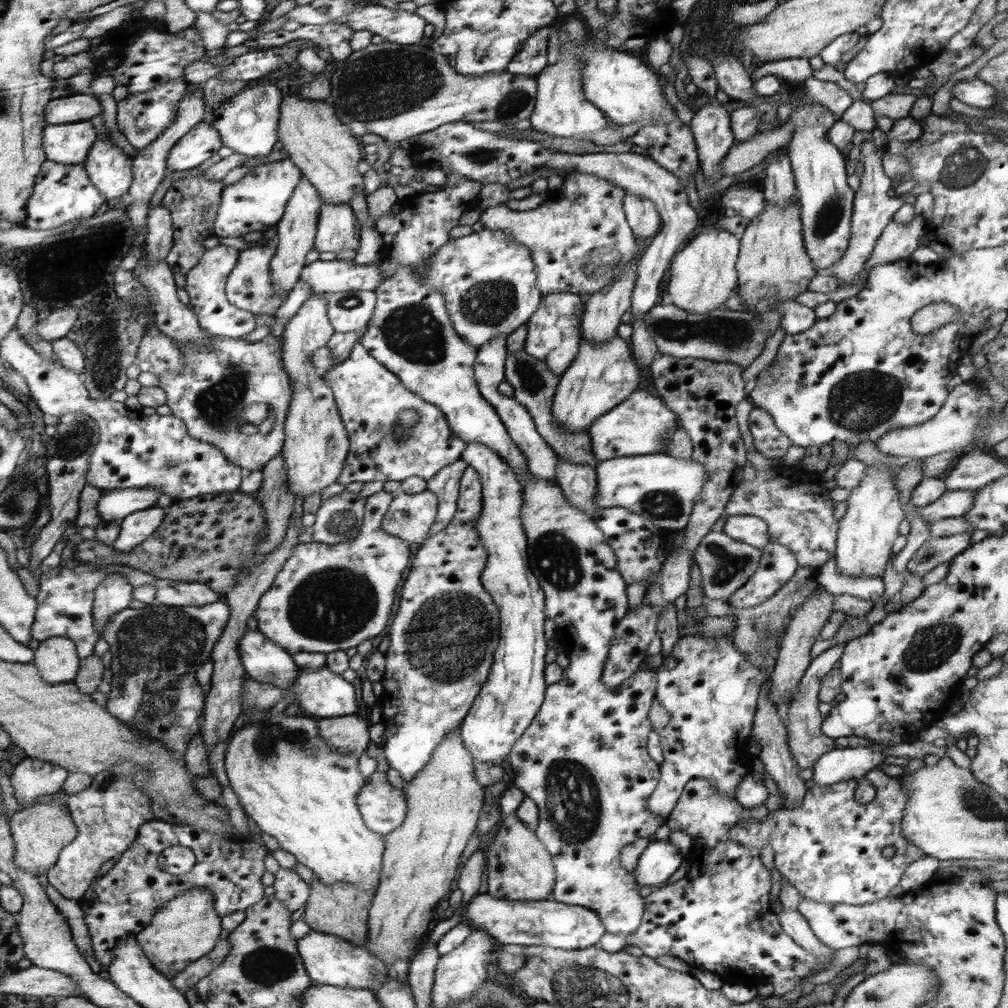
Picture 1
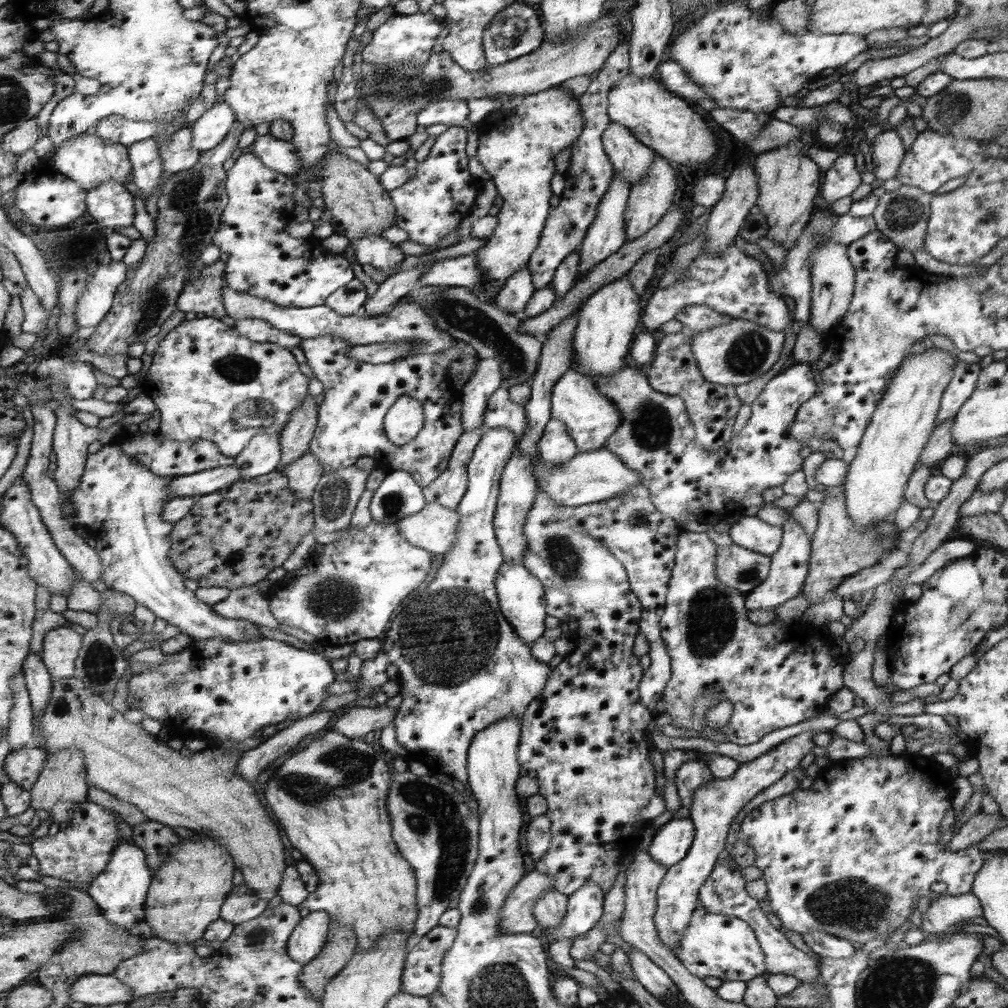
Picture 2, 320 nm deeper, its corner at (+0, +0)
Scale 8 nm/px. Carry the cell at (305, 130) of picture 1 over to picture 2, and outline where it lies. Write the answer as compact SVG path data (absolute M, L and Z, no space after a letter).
M336 151L328 152L326 156L327 161L320 170L320 188L326 203L325 209L332 214L330 224L334 228L333 232L350 241L370 236L380 237L396 221L396 208L389 192L384 190L379 177L370 173L366 165L348 159L346 155Z

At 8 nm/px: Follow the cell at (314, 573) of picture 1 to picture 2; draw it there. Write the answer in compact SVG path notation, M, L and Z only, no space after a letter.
M373 520L363 527L350 526L340 539L324 544L322 553L311 555L301 568L288 571L279 583L268 586L270 612L279 623L296 626L314 635L324 646L344 646L358 640L382 636L388 630L390 614L428 578L432 570L434 553L410 544L399 531L397 524L382 524Z

